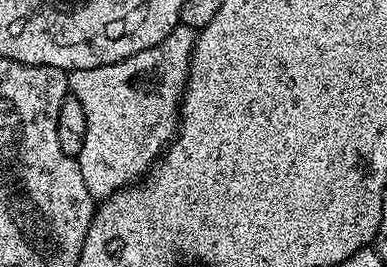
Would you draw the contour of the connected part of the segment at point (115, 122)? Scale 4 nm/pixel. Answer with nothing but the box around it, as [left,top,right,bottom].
[68,24,196,200]

